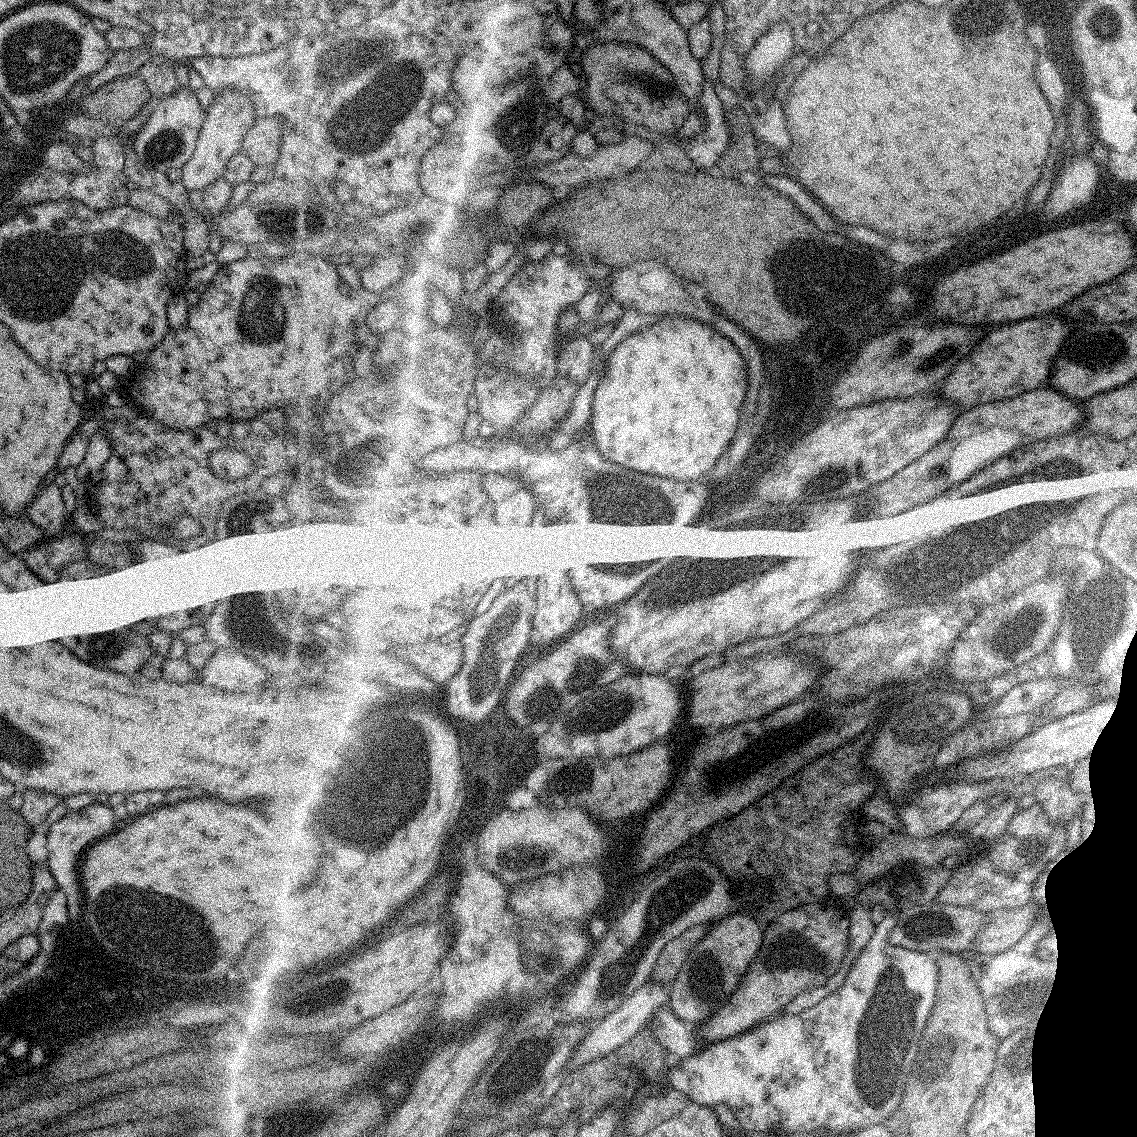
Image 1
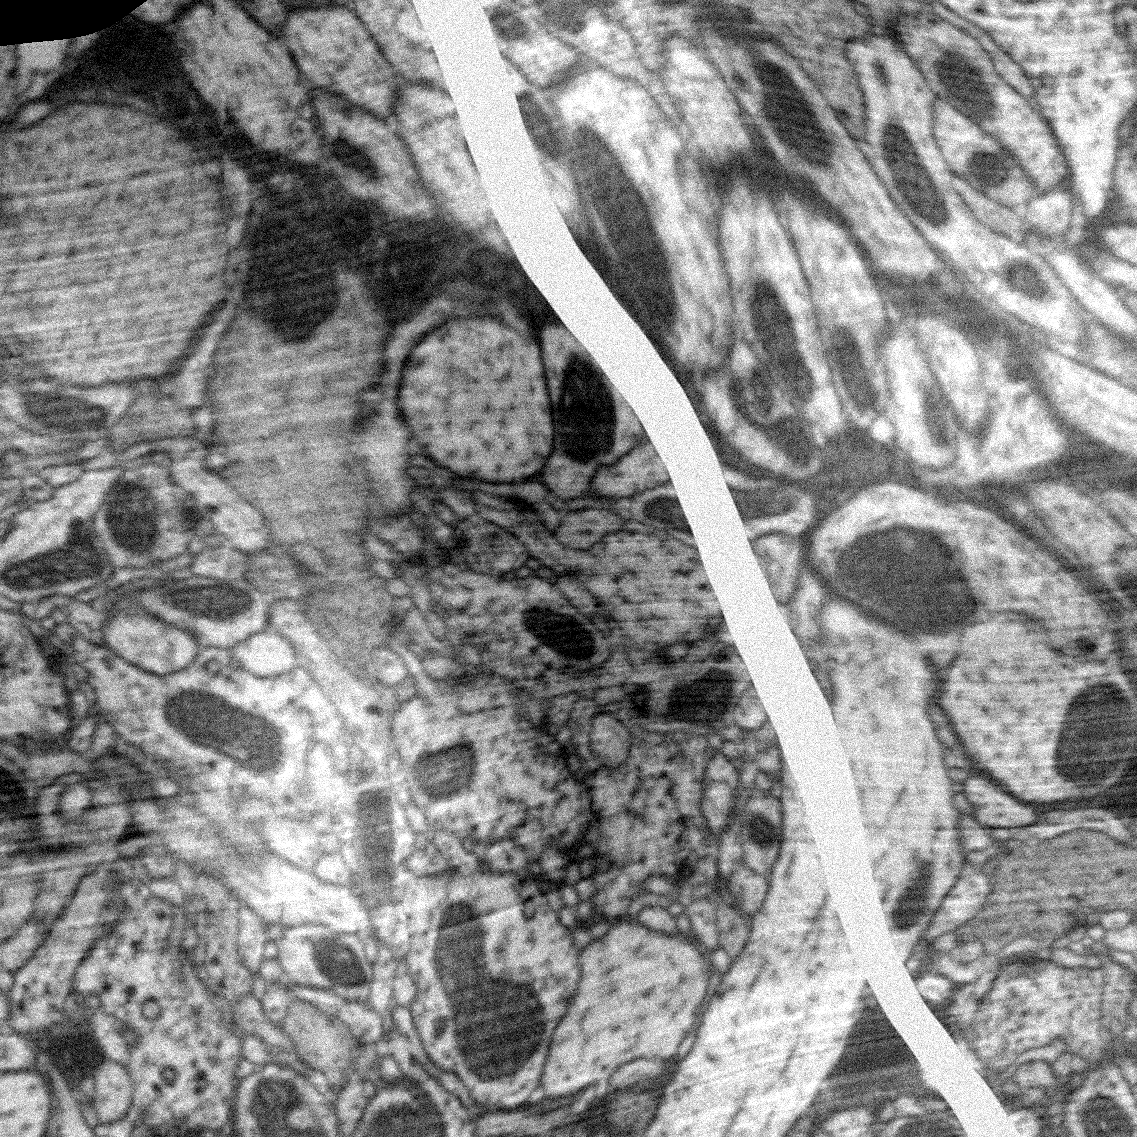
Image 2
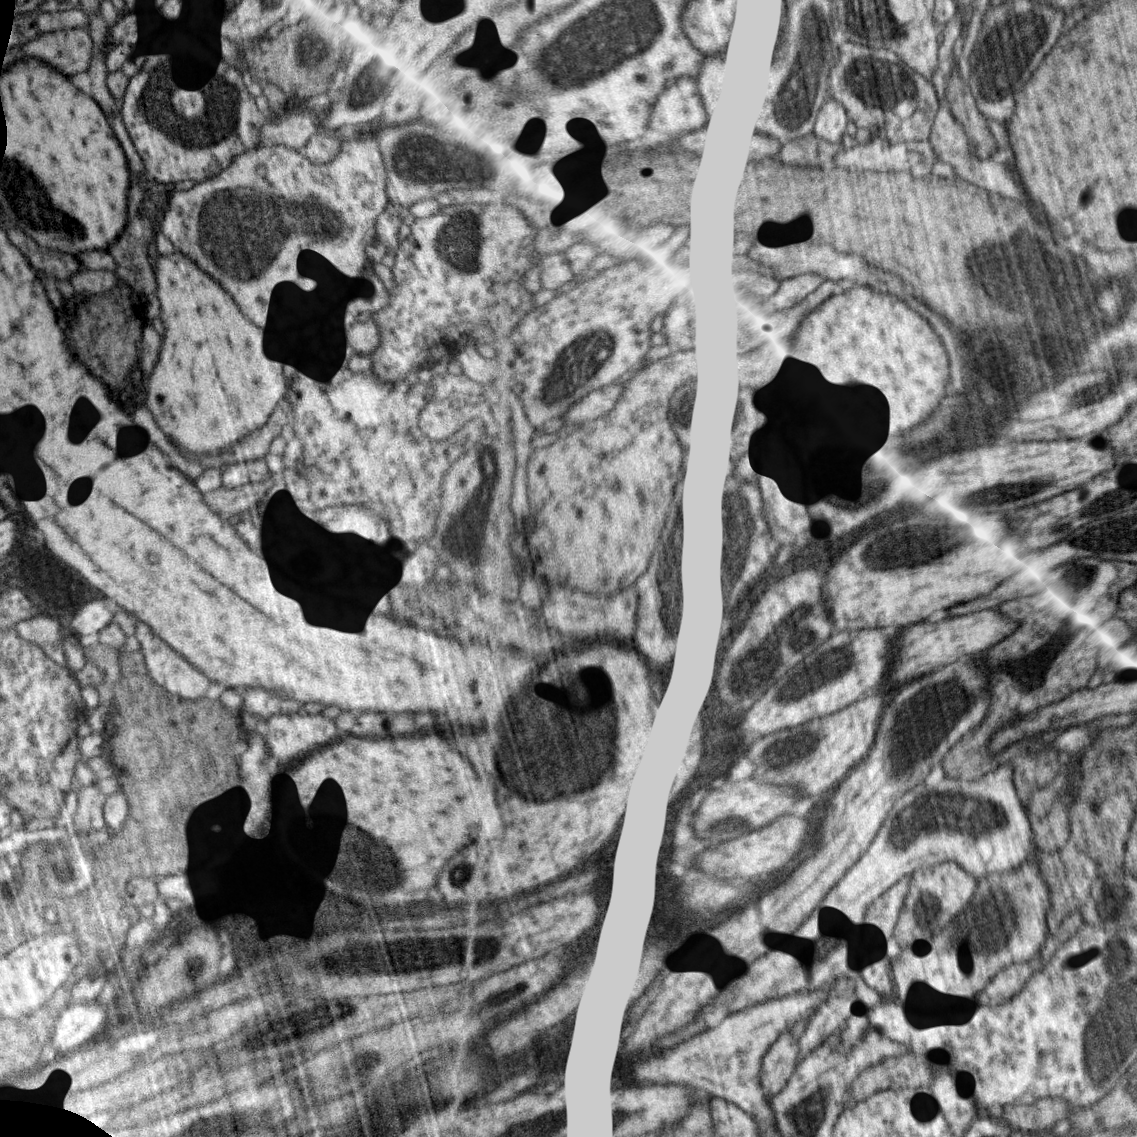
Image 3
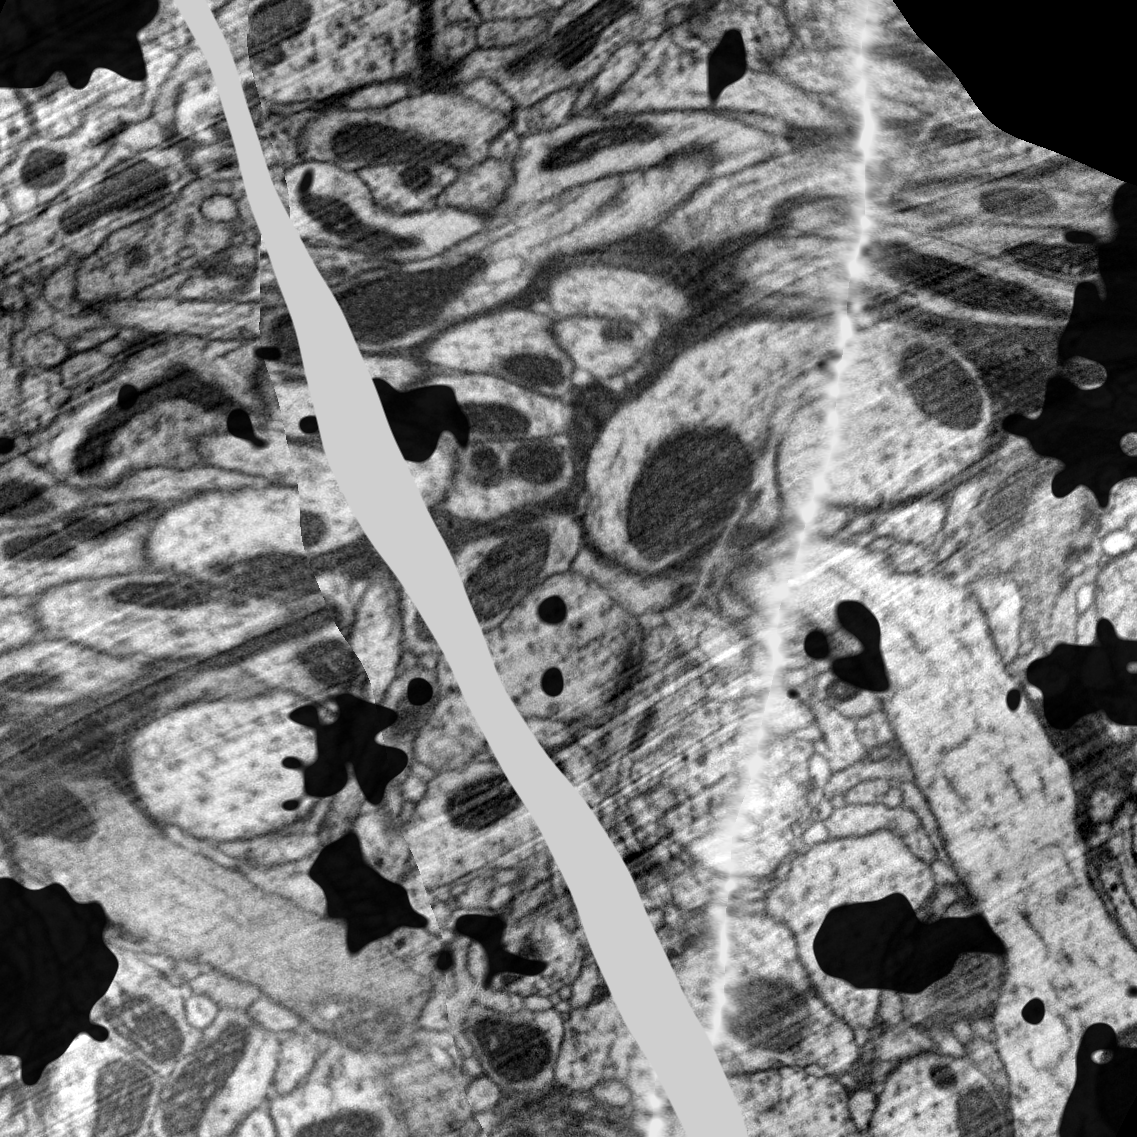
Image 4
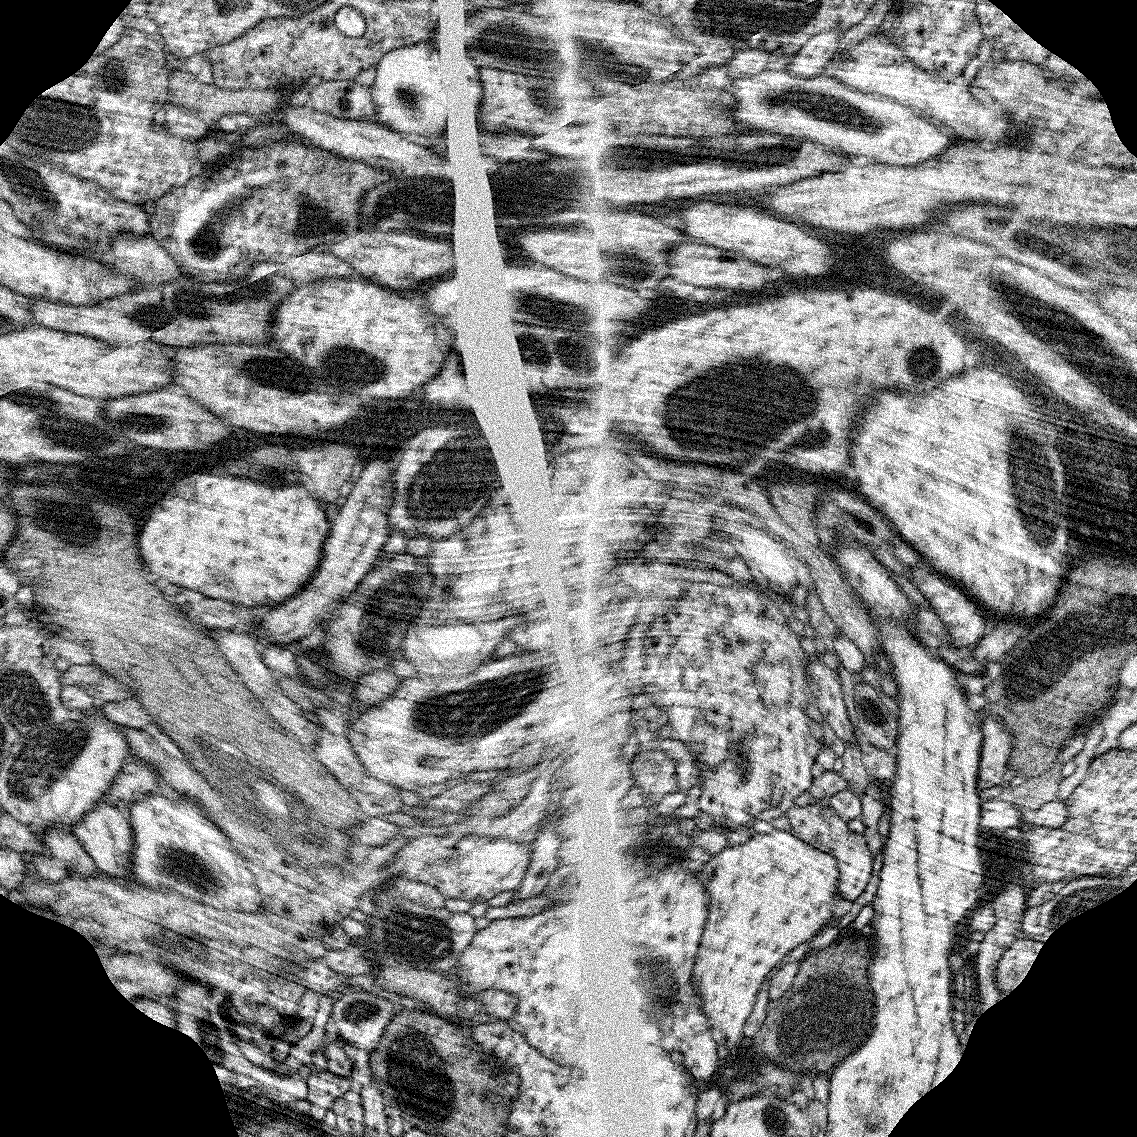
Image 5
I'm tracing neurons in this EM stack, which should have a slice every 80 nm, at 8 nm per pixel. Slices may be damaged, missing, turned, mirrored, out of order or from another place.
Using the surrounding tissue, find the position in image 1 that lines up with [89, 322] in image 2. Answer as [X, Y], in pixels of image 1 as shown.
[843, 113]

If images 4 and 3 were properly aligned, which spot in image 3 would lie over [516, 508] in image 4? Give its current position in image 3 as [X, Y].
[741, 615]

